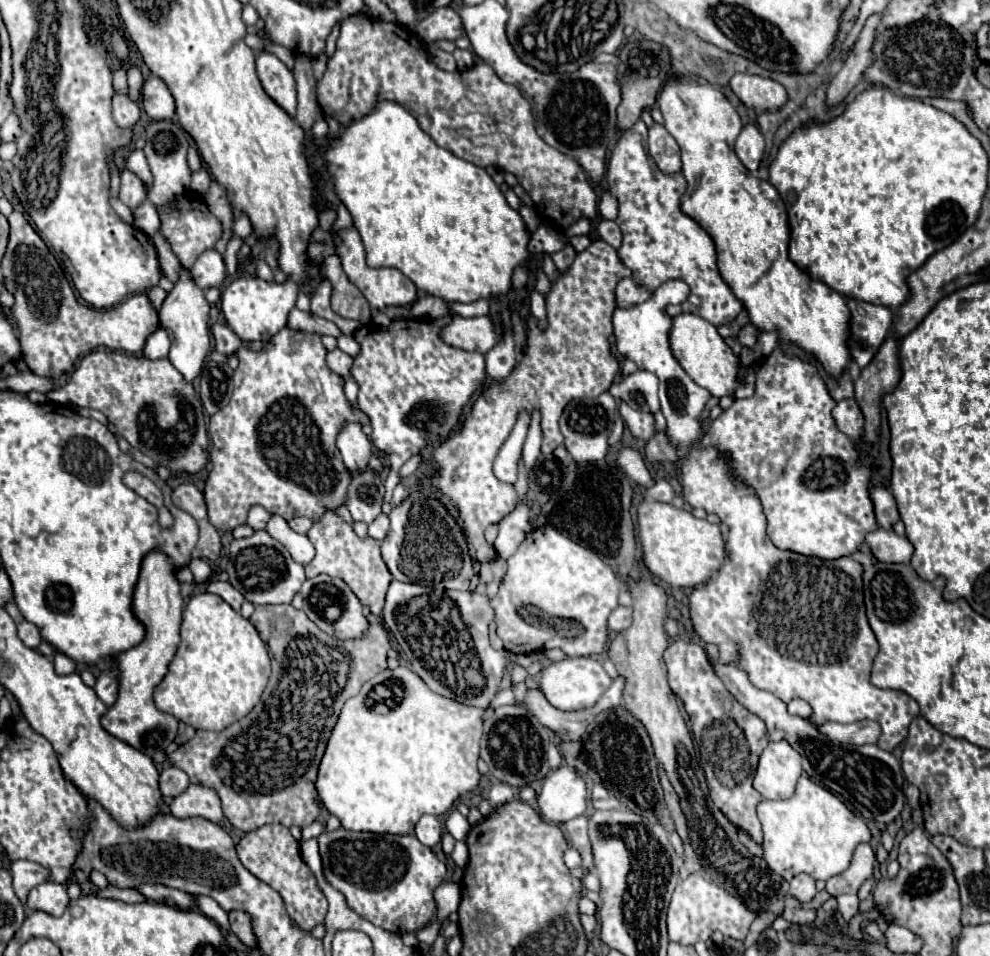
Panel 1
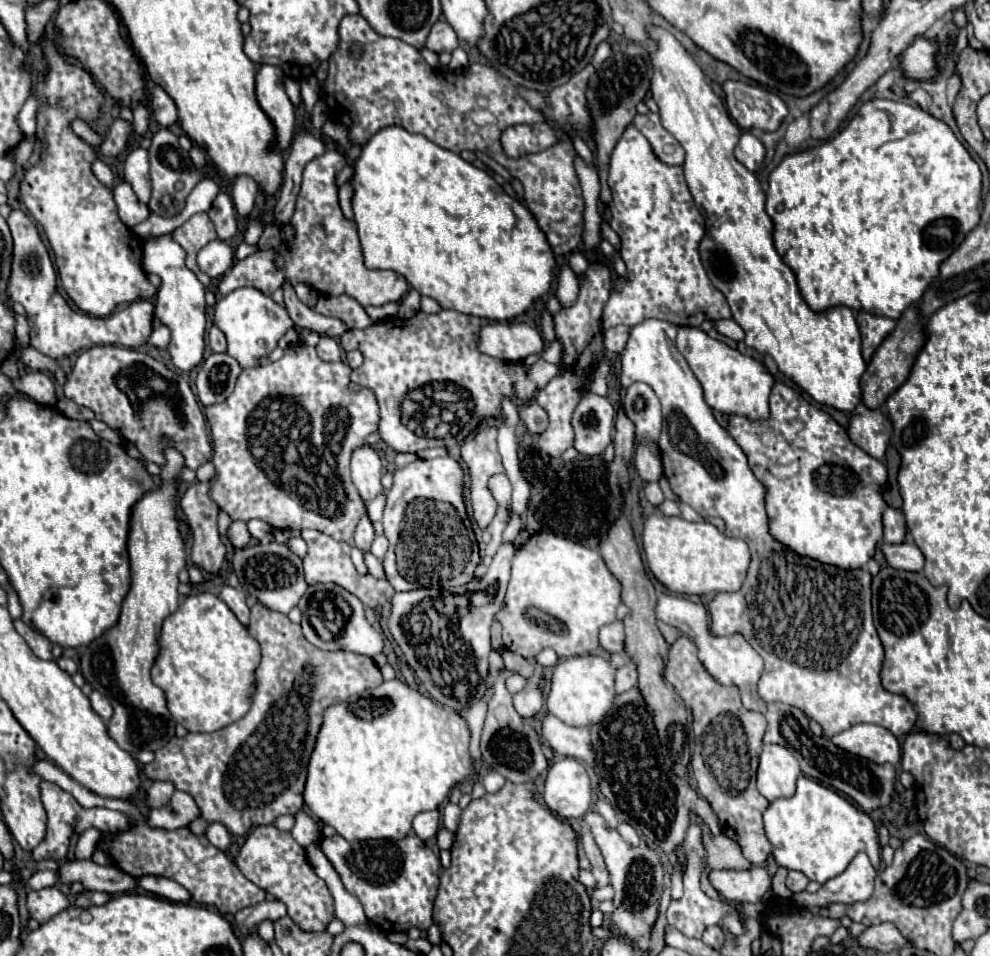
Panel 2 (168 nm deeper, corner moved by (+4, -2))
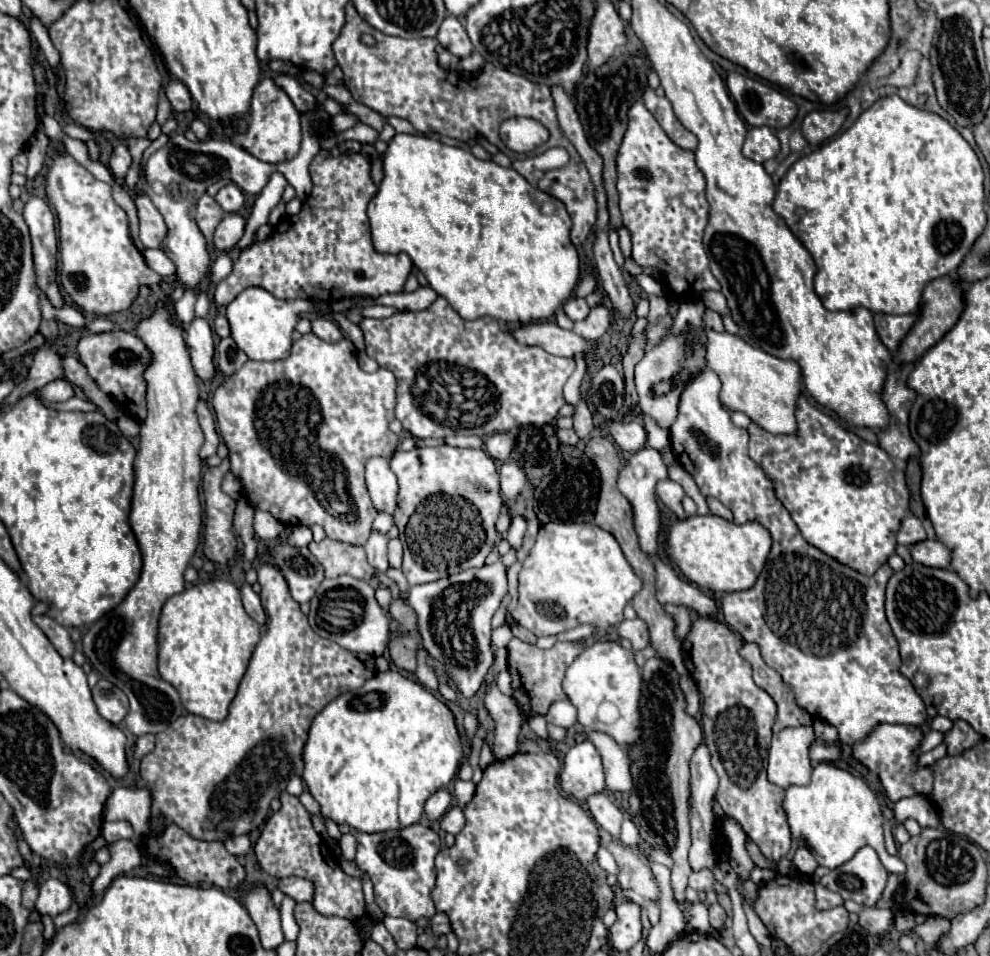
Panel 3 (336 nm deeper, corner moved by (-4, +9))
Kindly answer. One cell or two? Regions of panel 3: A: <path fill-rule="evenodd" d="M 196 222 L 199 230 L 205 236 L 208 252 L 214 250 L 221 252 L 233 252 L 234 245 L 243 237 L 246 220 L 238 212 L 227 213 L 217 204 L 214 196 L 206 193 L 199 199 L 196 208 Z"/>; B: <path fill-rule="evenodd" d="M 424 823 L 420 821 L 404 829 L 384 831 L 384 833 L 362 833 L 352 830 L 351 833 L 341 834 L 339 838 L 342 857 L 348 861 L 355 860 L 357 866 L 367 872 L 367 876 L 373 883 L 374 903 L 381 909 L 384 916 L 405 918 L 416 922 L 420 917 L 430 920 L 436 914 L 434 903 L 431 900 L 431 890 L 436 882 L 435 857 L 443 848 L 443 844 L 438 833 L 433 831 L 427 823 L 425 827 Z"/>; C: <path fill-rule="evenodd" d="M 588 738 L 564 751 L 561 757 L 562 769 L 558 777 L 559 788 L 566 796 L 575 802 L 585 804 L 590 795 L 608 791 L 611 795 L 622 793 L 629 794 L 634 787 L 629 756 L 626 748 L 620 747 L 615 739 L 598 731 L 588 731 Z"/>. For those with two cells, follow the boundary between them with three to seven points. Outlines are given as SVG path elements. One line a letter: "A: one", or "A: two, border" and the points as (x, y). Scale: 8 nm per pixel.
A: two, border (225, 212), (218, 220), (213, 233), (212, 243), (215, 249)
B: two, border (352, 831), (357, 841), (354, 859)
C: two, border (588, 738), (599, 753), (606, 790)

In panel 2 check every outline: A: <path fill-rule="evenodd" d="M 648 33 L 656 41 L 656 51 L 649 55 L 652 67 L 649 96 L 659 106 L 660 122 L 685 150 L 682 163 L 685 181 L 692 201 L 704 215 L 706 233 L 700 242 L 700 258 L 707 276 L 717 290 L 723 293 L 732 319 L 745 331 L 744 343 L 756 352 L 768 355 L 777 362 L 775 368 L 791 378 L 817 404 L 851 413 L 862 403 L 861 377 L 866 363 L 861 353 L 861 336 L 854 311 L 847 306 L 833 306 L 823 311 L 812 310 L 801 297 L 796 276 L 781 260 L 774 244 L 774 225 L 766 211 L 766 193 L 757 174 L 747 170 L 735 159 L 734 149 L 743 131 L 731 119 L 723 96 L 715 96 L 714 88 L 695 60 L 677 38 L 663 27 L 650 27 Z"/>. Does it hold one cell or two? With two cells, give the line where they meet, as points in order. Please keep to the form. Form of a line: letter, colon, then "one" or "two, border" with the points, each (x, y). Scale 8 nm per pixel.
A: one

